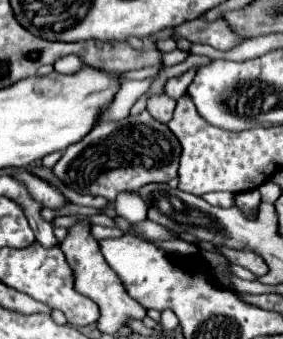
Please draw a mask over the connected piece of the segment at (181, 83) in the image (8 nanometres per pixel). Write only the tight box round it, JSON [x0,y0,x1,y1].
[163,69,195,99]

